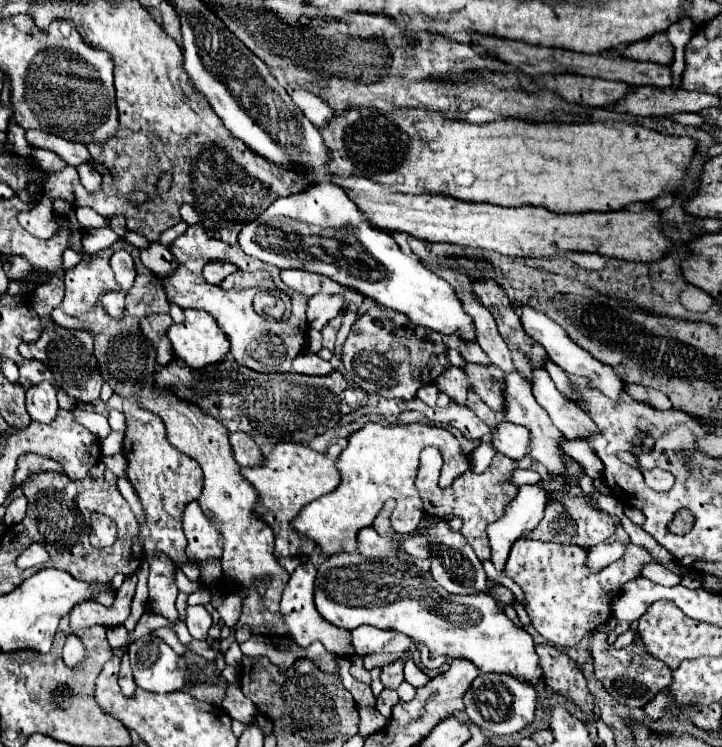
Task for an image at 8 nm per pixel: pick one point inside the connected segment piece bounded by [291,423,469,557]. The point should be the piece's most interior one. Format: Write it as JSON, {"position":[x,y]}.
{"position":[380,463]}

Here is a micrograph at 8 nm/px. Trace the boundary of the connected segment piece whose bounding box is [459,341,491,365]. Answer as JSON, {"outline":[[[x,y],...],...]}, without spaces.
{"outline":[[[459,341],[461,343],[461,355],[463,355],[463,359],[467,361],[467,363],[479,363],[479,365],[491,365],[491,361],[489,361],[489,357],[483,353],[483,349],[477,345],[477,343],[471,343],[471,345],[463,345],[463,341]]]}

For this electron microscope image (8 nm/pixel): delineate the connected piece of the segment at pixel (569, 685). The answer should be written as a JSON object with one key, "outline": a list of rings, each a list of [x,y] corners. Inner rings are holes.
{"outline":[[[537,645],[537,655],[541,661],[543,681],[547,689],[565,695],[583,712],[593,715],[594,698],[587,689],[581,667],[577,667],[575,661],[571,661],[565,653],[557,651],[553,645]]]}

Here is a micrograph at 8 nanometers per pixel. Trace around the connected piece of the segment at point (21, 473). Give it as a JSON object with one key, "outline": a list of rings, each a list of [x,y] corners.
{"outline":[[[27,453],[27,455],[19,457],[19,461],[17,461],[17,471],[15,471],[13,485],[21,485],[27,477],[31,477],[33,473],[39,473],[39,471],[61,471],[61,465],[53,459]]]}

